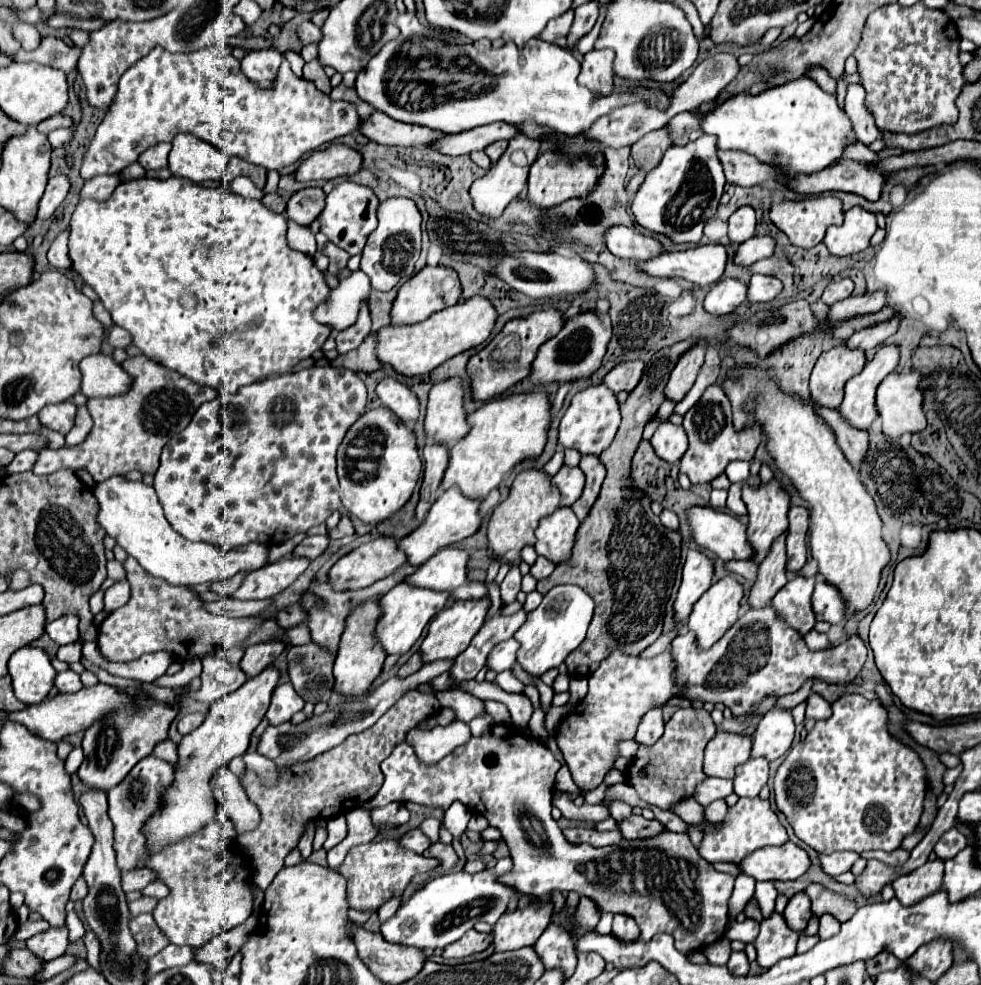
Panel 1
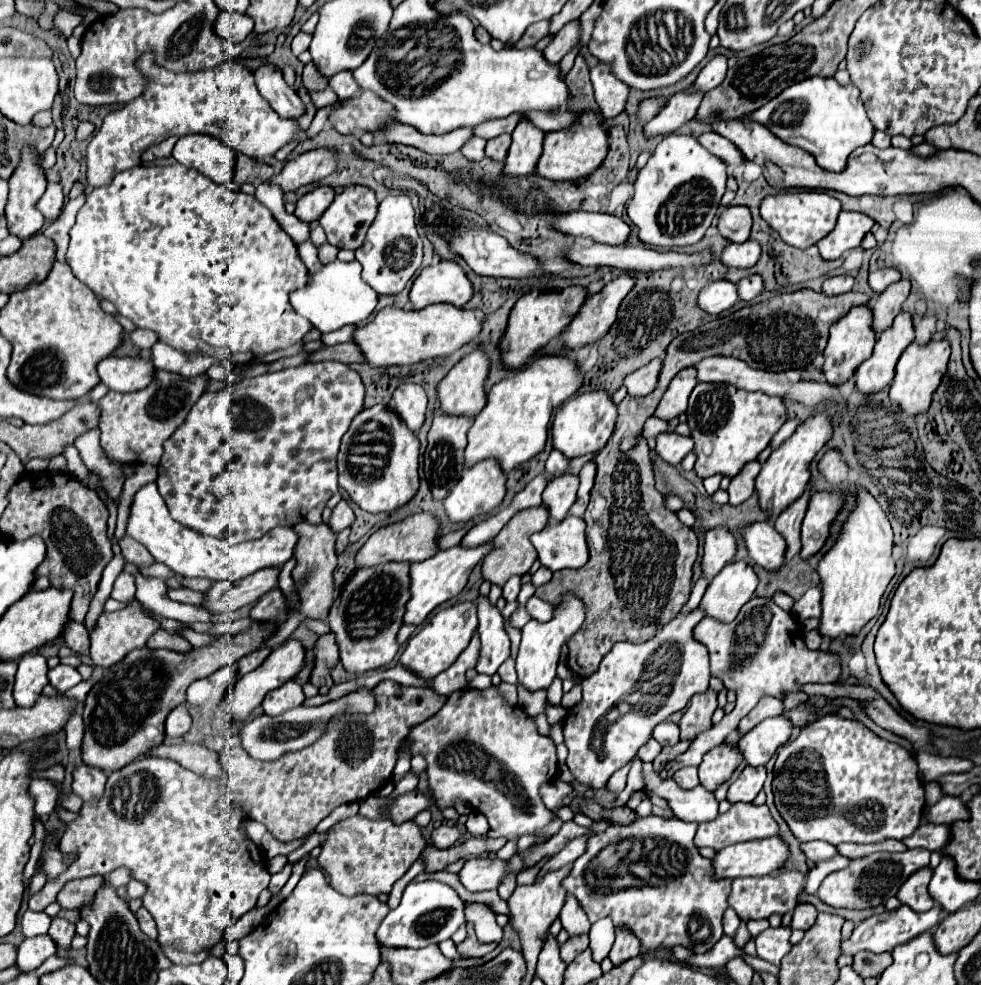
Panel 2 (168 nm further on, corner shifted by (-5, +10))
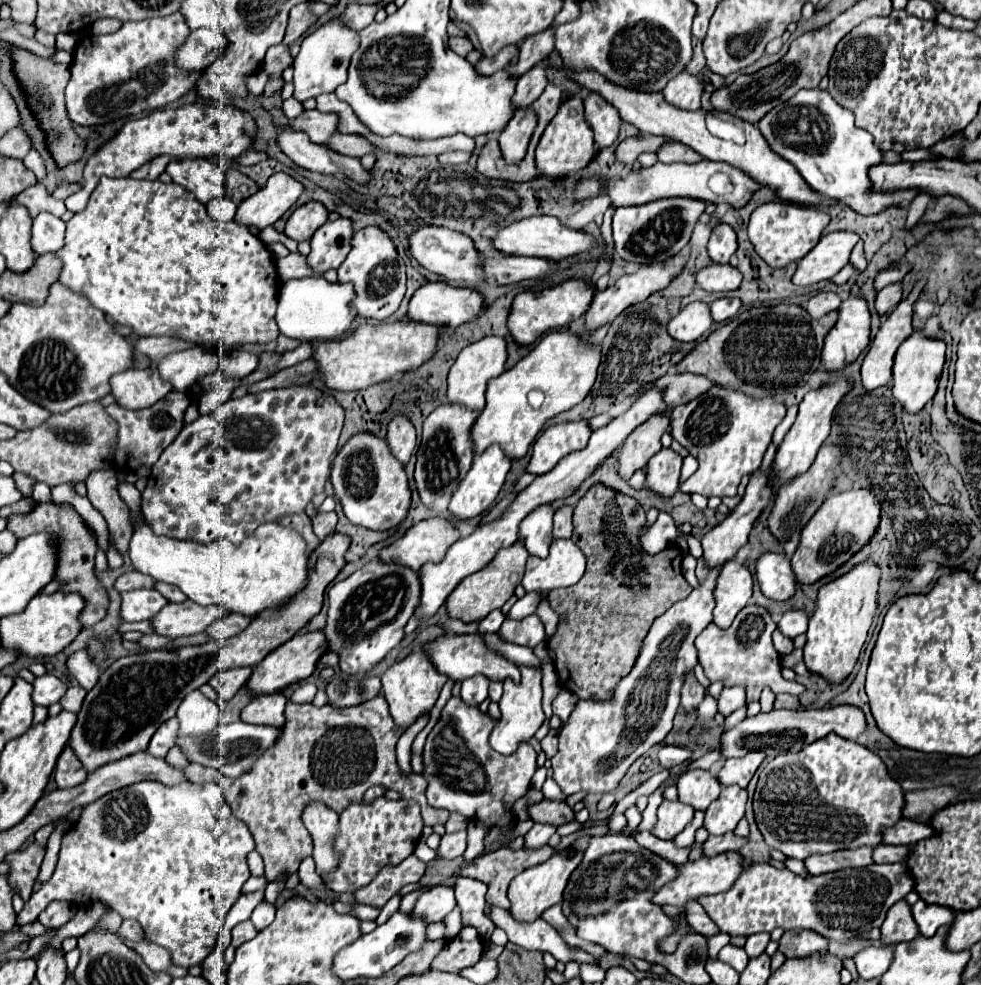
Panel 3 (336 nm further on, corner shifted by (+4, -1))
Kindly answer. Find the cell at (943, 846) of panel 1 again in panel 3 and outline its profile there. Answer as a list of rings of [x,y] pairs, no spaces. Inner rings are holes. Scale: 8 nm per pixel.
[[[874,847],[874,863],[904,863],[906,855],[908,847]]]

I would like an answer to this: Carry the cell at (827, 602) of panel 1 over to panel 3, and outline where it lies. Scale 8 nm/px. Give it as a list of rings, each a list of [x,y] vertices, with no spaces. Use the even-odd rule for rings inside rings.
[[[786,611],[778,621],[780,633],[788,639],[794,639],[806,633],[806,627],[808,627],[808,615],[804,611]]]

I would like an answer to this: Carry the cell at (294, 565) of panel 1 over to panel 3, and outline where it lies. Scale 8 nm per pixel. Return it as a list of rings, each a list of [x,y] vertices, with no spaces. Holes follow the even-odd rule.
[[[186,599],[182,603],[168,603],[166,607],[162,607],[162,611],[158,611],[154,619],[150,619],[150,625],[156,635],[176,639],[202,633],[212,621],[224,615],[226,613],[216,605],[202,607]]]

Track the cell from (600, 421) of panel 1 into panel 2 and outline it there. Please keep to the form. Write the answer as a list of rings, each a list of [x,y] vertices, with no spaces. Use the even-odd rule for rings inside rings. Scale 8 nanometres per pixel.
[[[607,390],[583,392],[579,396],[567,400],[563,404],[563,408],[559,408],[559,412],[555,414],[553,428],[551,428],[555,450],[561,450],[567,458],[577,458],[577,456],[585,456],[585,454],[603,450],[603,446],[607,444],[607,440],[611,438],[611,434],[615,430],[617,416],[619,416],[617,406]]]

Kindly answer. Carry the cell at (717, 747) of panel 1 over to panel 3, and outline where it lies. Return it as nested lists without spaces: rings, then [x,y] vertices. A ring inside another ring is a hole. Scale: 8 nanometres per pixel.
[[[690,769],[678,779],[676,789],[678,789],[678,801],[694,807],[696,811],[706,811],[708,805],[720,795],[722,785],[710,771]]]

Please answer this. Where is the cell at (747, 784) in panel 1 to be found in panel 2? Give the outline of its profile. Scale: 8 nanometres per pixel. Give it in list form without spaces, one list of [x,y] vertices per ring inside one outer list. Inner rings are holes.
[[[745,766],[743,772],[739,774],[739,778],[729,786],[727,800],[729,802],[751,802],[759,794],[759,790],[763,788],[765,778],[767,778],[765,768]]]

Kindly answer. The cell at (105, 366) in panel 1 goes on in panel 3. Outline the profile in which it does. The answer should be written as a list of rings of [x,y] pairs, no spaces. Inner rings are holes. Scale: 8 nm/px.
[[[128,369],[114,375],[110,385],[116,403],[126,409],[152,407],[162,395],[172,391],[172,385],[160,377],[158,369]]]

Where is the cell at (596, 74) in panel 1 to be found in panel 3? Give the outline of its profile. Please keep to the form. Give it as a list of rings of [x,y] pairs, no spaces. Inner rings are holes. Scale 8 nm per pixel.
[[[596,93],[586,95],[584,107],[586,107],[586,121],[594,131],[596,147],[606,149],[614,145],[614,141],[618,139],[618,131],[620,131],[618,111],[610,103],[602,101],[602,97],[598,97]]]

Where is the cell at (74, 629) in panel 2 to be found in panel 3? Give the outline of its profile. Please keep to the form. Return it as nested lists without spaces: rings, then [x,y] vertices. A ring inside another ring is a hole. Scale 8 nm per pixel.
[[[78,651],[74,653],[70,659],[68,659],[68,669],[70,669],[70,675],[76,677],[76,681],[80,683],[82,689],[90,691],[96,683],[98,683],[98,677],[100,677],[100,669],[90,661],[88,653],[86,651]]]

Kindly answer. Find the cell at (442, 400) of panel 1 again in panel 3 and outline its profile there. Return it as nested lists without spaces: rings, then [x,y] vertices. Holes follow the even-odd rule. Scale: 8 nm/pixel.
[[[484,337],[458,355],[456,363],[450,369],[448,375],[448,401],[450,403],[460,403],[472,411],[482,411],[486,405],[486,385],[492,377],[498,377],[504,371],[504,363],[508,359],[506,353],[506,339],[504,337]]]

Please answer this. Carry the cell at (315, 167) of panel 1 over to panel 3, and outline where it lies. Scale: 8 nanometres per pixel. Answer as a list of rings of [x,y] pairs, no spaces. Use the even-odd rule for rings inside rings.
[[[274,173],[268,183],[238,205],[234,221],[244,227],[256,227],[262,231],[274,225],[300,197],[304,187],[286,173]]]

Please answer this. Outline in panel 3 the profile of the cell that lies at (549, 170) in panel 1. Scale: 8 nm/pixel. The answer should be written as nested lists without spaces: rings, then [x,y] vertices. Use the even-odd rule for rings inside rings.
[[[572,95],[568,101],[564,101],[560,105],[560,111],[556,113],[556,117],[548,123],[538,147],[536,147],[536,167],[552,177],[552,179],[560,179],[564,177],[568,171],[578,171],[584,169],[592,157],[596,155],[594,149],[594,141],[592,141],[592,129],[584,119],[584,95]]]

